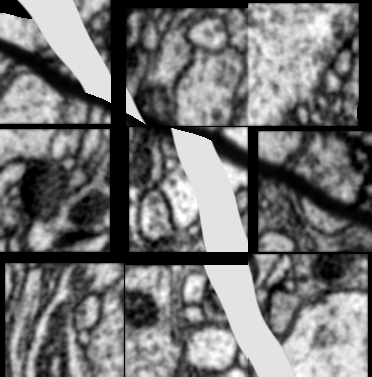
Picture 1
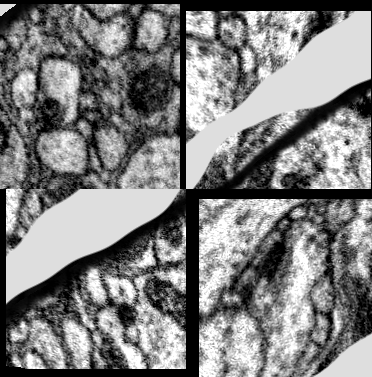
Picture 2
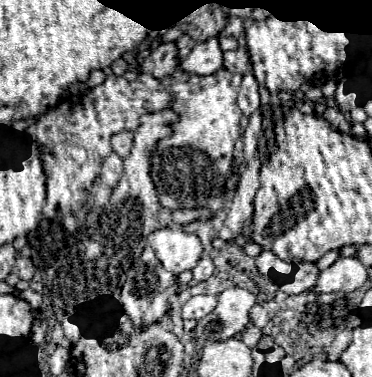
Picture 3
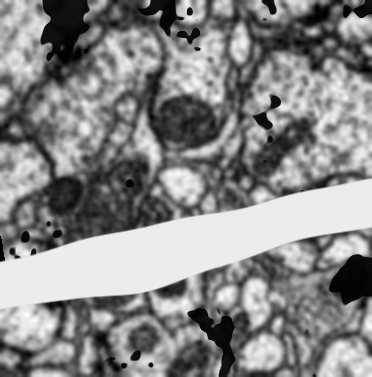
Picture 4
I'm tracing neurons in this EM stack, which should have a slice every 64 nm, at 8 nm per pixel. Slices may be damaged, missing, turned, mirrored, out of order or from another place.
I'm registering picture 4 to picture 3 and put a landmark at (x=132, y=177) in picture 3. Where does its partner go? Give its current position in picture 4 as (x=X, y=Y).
(x=141, y=133)

